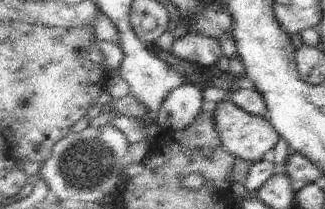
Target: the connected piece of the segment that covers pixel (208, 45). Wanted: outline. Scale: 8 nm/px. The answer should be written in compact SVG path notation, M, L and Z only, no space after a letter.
M191 32L174 42L173 52L176 57L186 61L203 67L215 67L223 59L223 43L218 39Z

